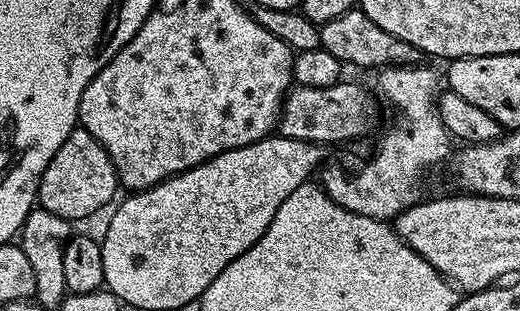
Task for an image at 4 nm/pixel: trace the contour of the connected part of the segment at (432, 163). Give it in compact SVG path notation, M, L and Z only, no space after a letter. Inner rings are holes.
M422 64L387 65L377 70L373 88L398 114L394 117L394 125L388 126L386 134L379 139L374 158L364 162L355 173L346 174L340 166L329 164L321 170L322 192L340 207L356 215L389 222L423 200L422 180L426 172L451 156L452 138L438 114L440 73Z

